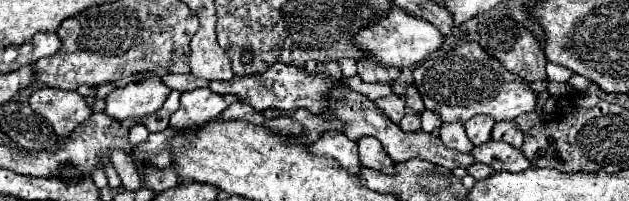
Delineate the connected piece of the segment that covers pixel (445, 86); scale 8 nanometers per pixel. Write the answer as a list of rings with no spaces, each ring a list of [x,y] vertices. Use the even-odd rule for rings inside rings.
[[[464,42],[450,48],[450,52],[426,58],[414,68],[414,86],[420,90],[426,110],[438,114],[442,122],[466,122],[474,114],[488,114],[494,120],[514,120],[518,114],[536,108],[536,92],[522,78],[506,72],[480,46],[476,48],[474,42]]]

